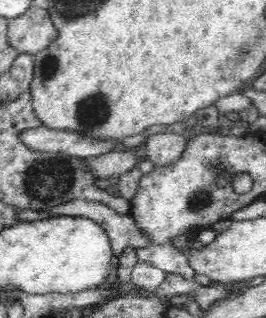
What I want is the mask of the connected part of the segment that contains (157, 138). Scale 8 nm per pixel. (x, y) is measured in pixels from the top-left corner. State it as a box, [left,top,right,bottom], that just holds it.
[146,132,189,166]

